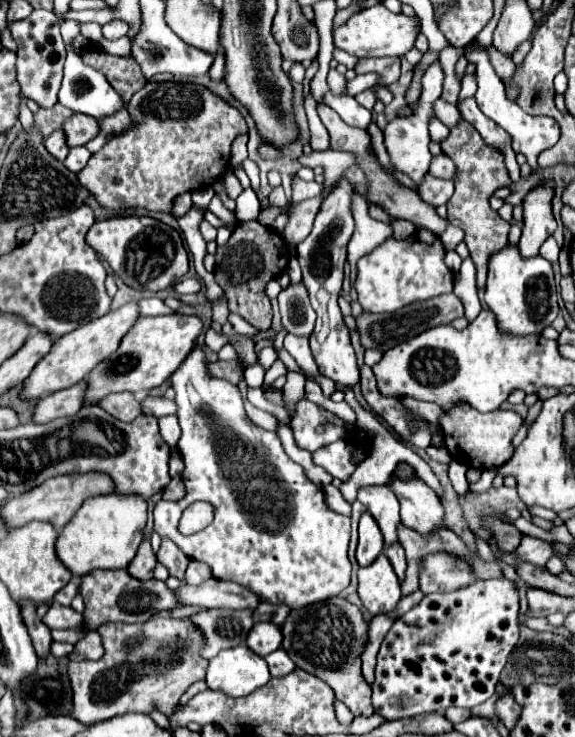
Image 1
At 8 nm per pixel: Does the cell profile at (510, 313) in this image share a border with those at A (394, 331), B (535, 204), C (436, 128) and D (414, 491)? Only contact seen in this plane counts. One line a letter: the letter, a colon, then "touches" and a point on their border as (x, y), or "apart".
A: apart
B: touches (521, 256)
C: apart
D: apart

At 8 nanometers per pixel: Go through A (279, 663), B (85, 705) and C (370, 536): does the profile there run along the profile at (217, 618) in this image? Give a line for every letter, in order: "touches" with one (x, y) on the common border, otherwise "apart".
A: apart
B: touches (201, 641)
C: apart

